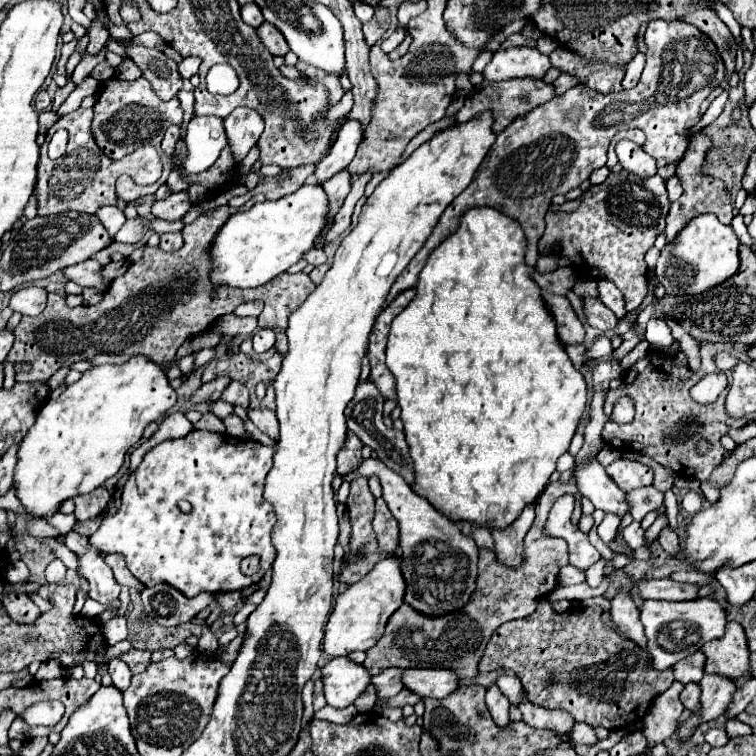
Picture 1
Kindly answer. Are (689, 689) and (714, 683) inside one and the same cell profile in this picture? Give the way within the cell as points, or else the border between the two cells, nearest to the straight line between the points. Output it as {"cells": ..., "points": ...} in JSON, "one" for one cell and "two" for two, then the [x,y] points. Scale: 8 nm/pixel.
{"cells":"two","points":[[692,714],[699,714],[700,710],[702,709],[701,688],[699,683]]}

